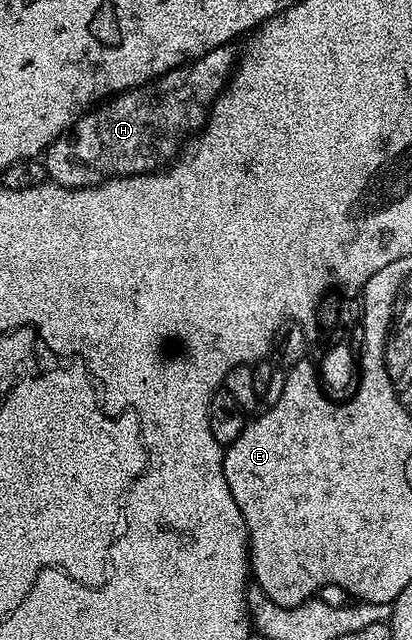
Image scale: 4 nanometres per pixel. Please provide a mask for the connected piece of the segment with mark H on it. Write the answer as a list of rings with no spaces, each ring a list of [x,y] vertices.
[[[233,44],[217,46],[202,58],[100,103],[46,148],[43,155],[46,175],[59,186],[84,190],[114,176],[157,172],[172,163],[183,146],[181,134],[188,130],[200,131],[207,117],[193,98],[215,100],[229,85],[239,61],[239,50],[235,47]]]

